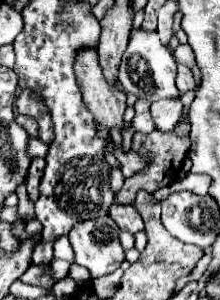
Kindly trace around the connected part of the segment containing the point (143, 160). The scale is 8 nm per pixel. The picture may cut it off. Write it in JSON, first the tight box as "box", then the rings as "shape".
{"box":[113,144,149,178],"shape":[[[113,144],[113,156],[123,164],[123,168],[121,168],[121,172],[123,172],[123,176],[125,178],[129,178],[129,176],[135,176],[137,172],[141,172],[141,170],[145,170],[145,166],[149,164],[149,158],[147,156],[143,156],[143,154],[137,154],[137,152],[125,152],[125,150],[121,150],[121,148],[117,148],[115,144]]]}

